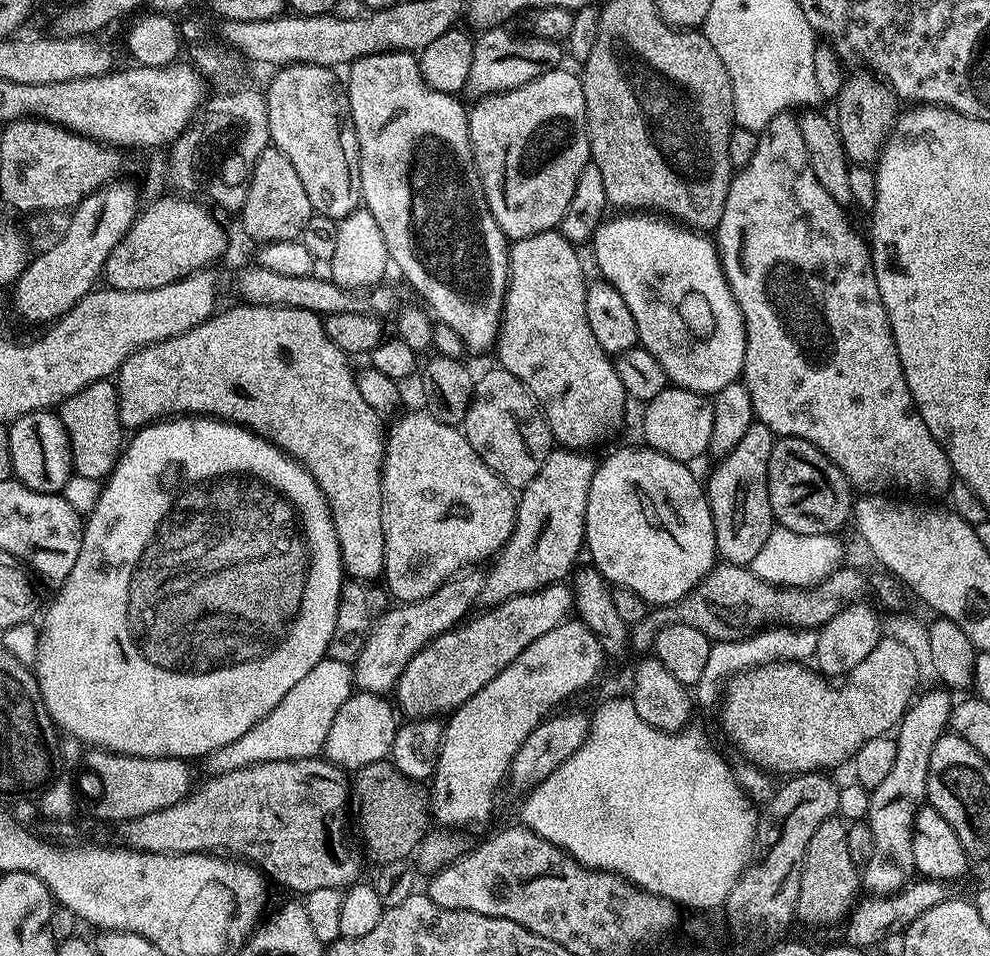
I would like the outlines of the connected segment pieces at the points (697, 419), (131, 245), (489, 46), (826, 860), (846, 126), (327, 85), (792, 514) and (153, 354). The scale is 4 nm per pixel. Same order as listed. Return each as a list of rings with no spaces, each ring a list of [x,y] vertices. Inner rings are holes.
[[[666,386],[657,396],[646,401],[643,408],[640,428],[644,431],[643,443],[647,447],[685,462],[693,462],[700,455],[705,455],[712,428],[712,405],[701,393]]]
[[[165,194],[151,201],[137,215],[122,242],[110,250],[110,258],[106,258],[104,263],[102,280],[107,287],[123,292],[154,290],[207,269],[212,266],[208,264],[214,263],[227,248],[228,236],[223,226],[202,205]]]
[[[504,26],[489,28],[475,37],[470,58],[470,74],[466,78],[464,87],[464,92],[472,95],[472,98],[496,96],[499,92],[509,92],[518,86],[526,86],[526,82],[561,67],[562,48],[557,41],[543,40],[534,35],[529,35],[528,40],[523,40],[522,37],[507,32],[508,30]]]
[[[833,818],[822,822],[818,830],[810,838],[810,846],[806,846],[806,858],[802,862],[802,878],[798,890],[798,902],[796,903],[796,920],[799,923],[809,924],[812,928],[828,928],[845,919],[851,913],[857,903],[856,891],[861,891],[862,876],[858,871],[858,865],[854,858],[850,858],[850,850],[846,846],[846,830],[848,824],[843,819]]]
[[[860,72],[857,76],[849,75],[834,99],[834,123],[840,131],[842,146],[849,161],[858,166],[871,165],[879,157],[880,149],[893,129],[892,122],[896,118],[898,97],[879,75],[876,76],[871,76],[868,72]]]
[[[290,64],[277,72],[266,87],[271,143],[290,158],[313,213],[344,220],[362,204],[360,147],[345,85],[333,69],[313,64]]]
[[[782,436],[773,439],[768,463],[768,493],[770,506],[775,523],[786,530],[794,530],[794,534],[810,534],[811,536],[826,536],[838,532],[838,528],[849,523],[854,503],[854,489],[852,483],[810,442],[793,436]]]
[[[241,303],[239,307],[228,308],[225,312],[217,311],[209,320],[202,321],[198,326],[194,326],[174,338],[166,338],[156,344],[147,344],[146,347],[139,348],[137,352],[131,352],[114,380],[116,392],[120,396],[120,420],[124,423],[125,429],[139,430],[165,418],[179,418],[187,415],[207,416],[218,420],[227,420],[230,424],[239,424],[241,428],[246,428],[249,432],[261,436],[263,440],[270,441],[276,448],[280,448],[292,459],[297,460],[315,478],[316,484],[322,490],[328,503],[328,510],[332,515],[333,528],[336,531],[340,547],[340,560],[344,564],[345,573],[354,580],[375,581],[384,570],[382,474],[384,473],[386,432],[383,427],[380,429],[381,417],[362,398],[356,381],[357,373],[354,369],[352,370],[353,361],[347,352],[338,350],[338,346],[334,346],[334,342],[330,342],[324,329],[323,319],[317,313],[297,308],[271,308],[270,306],[245,303]]]

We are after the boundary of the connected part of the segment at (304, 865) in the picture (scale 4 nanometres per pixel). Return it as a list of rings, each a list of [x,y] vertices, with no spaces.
[[[315,756],[301,760],[271,760],[230,770],[230,774],[209,775],[201,788],[193,787],[172,806],[127,821],[123,825],[123,841],[131,848],[146,852],[201,852],[230,848],[234,851],[231,853],[257,862],[270,876],[272,874],[297,894],[322,890],[322,886],[344,890],[361,879],[361,845],[348,840],[350,780],[346,777],[345,770],[339,765]]]

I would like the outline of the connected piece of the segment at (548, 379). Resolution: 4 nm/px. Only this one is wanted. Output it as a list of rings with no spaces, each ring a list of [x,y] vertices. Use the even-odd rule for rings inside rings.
[[[559,230],[534,234],[530,238],[522,238],[511,245],[508,253],[508,293],[504,296],[504,316],[500,320],[500,335],[496,337],[494,353],[498,359],[499,367],[506,369],[514,378],[521,380],[531,392],[532,396],[540,406],[540,411],[544,413],[546,422],[552,431],[552,439],[561,449],[592,450],[595,444],[600,444],[603,440],[608,440],[624,424],[624,403],[629,403],[630,398],[625,394],[622,380],[618,378],[616,367],[610,359],[609,353],[598,346],[598,338],[594,338],[590,331],[590,322],[586,318],[586,290],[588,284],[584,280],[584,268],[580,265],[580,256],[577,245],[571,244]]]

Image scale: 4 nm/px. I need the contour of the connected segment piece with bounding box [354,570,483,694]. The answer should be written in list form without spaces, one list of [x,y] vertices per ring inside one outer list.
[[[468,570],[438,586],[434,594],[415,600],[413,604],[401,603],[389,607],[387,612],[377,616],[354,661],[355,687],[362,692],[391,693],[410,658],[414,658],[414,654],[418,654],[418,650],[425,648],[435,636],[441,636],[448,629],[457,627],[465,619],[468,606],[475,603],[482,584],[481,573]]]

